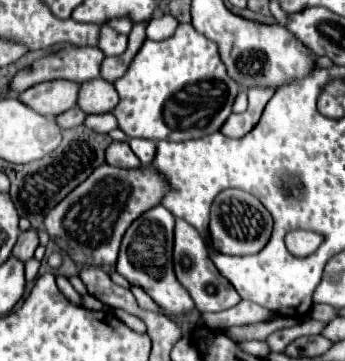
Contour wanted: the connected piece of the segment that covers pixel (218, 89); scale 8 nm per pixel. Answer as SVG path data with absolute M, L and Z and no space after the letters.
M180 24L168 40L146 40L126 74L114 82L120 102L112 110L118 128L128 138L192 140L218 132L232 112L240 88L228 78L216 42L204 38L192 24Z

